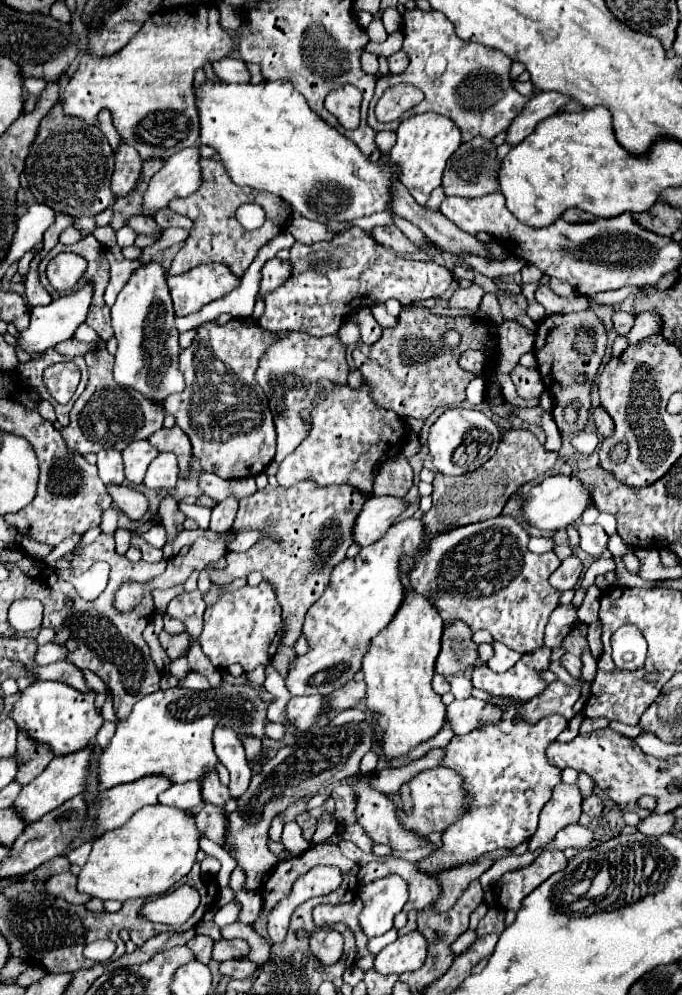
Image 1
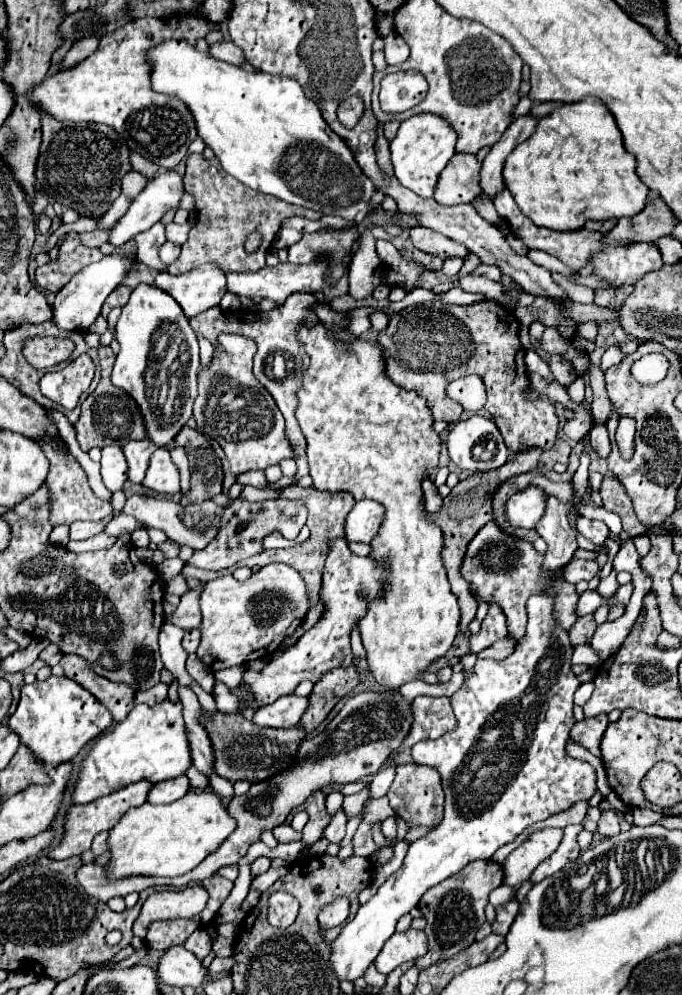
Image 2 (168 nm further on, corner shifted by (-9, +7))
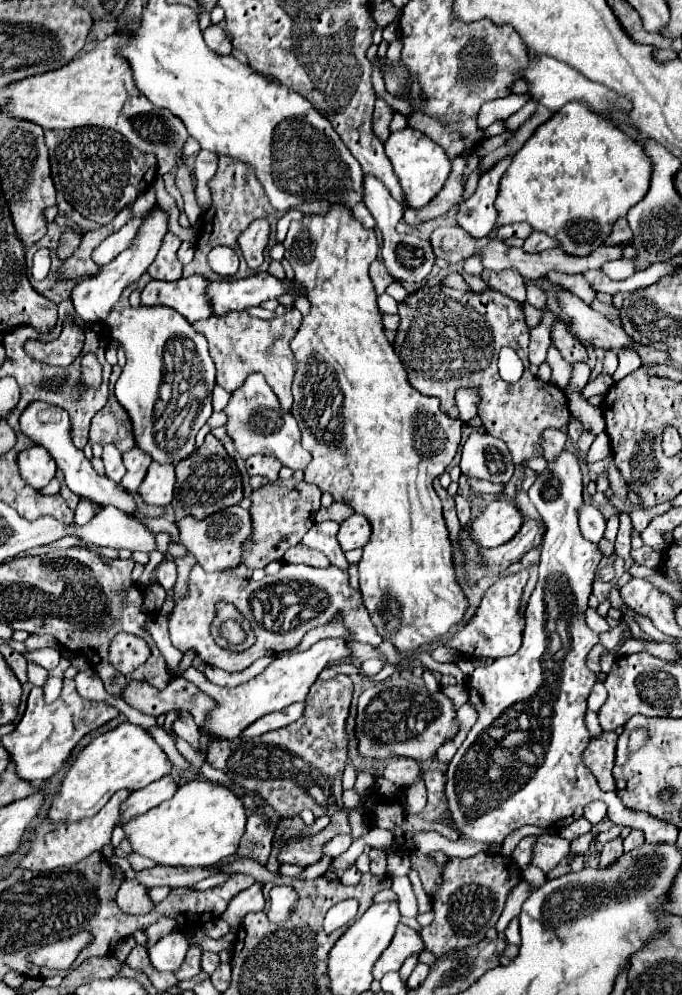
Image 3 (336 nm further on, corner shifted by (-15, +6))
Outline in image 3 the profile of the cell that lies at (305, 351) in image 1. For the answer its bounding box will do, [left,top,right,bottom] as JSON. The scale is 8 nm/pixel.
[193,309,301,413]

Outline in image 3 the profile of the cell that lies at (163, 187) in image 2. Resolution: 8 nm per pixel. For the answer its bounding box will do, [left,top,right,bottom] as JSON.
[93,213,147,267]

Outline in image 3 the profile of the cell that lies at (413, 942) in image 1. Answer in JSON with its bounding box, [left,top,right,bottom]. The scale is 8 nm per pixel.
[373,925,425,979]

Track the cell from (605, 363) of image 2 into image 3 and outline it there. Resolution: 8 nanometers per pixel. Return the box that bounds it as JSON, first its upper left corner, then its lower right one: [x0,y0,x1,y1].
[583,373,613,399]

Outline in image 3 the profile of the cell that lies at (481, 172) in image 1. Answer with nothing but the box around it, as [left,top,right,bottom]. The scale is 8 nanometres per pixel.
[403,157,467,225]

